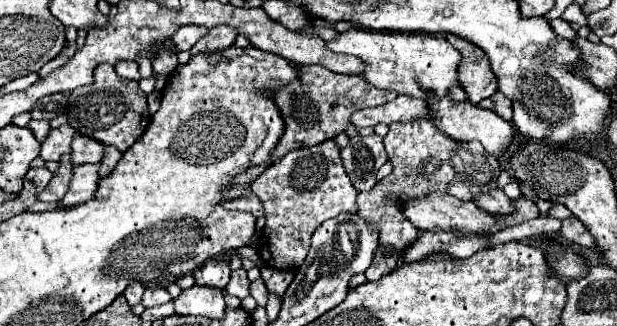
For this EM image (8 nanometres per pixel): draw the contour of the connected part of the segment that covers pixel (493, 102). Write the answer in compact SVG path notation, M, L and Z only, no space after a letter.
M496 92L496 94L492 94L490 98L482 100L478 106L496 112L498 116L502 116L502 118L508 120L508 122L512 120L512 102L510 102L506 96L502 96L500 92Z

